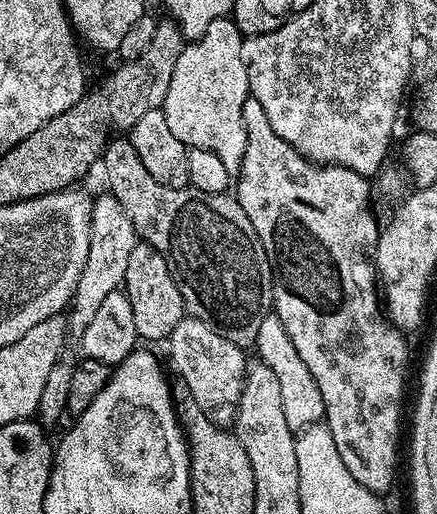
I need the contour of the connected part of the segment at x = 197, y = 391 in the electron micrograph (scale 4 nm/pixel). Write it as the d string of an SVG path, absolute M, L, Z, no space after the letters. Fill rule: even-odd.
M186 316L168 337L169 357L173 360L173 369L178 373L185 388L191 391L195 403L217 425L229 427L234 424L237 408L245 386L246 350L231 343L224 332L208 325L197 317Z

